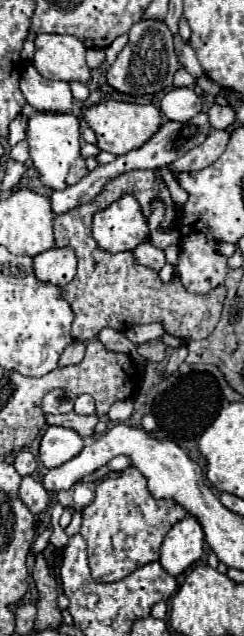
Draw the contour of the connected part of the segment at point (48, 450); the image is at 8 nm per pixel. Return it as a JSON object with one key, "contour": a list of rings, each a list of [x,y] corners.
{"contour":[[[47,427],[39,445],[39,461],[47,469],[53,469],[79,455],[81,449],[83,449],[83,439],[73,429]]]}

